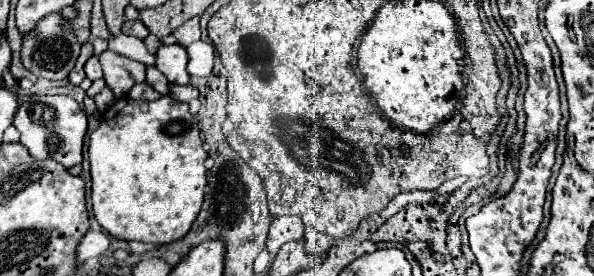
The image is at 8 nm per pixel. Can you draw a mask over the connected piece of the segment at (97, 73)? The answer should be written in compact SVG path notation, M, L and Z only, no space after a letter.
M92 56L92 58L84 64L84 72L86 72L86 76L88 76L90 80L98 80L98 78L102 78L102 68L100 68L96 56Z

